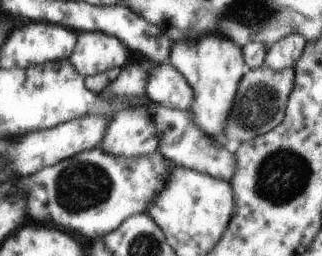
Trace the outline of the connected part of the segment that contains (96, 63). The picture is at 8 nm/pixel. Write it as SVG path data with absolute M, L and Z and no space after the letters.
M82 32L69 62L82 76L94 76L112 68L123 68L130 61L126 44L104 32Z

